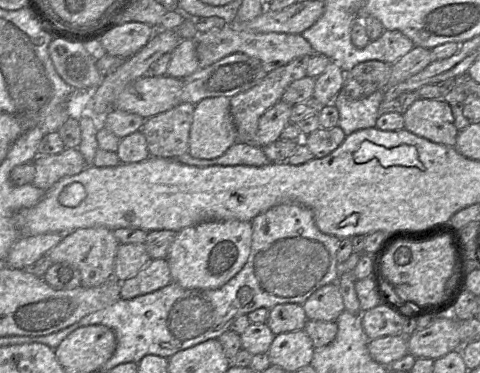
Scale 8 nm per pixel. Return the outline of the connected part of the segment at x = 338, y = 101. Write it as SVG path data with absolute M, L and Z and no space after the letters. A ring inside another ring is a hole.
M341 90L333 100L339 111L338 126L348 136L355 131L372 128L380 116L380 104L385 90L378 90L366 98L353 100Z

